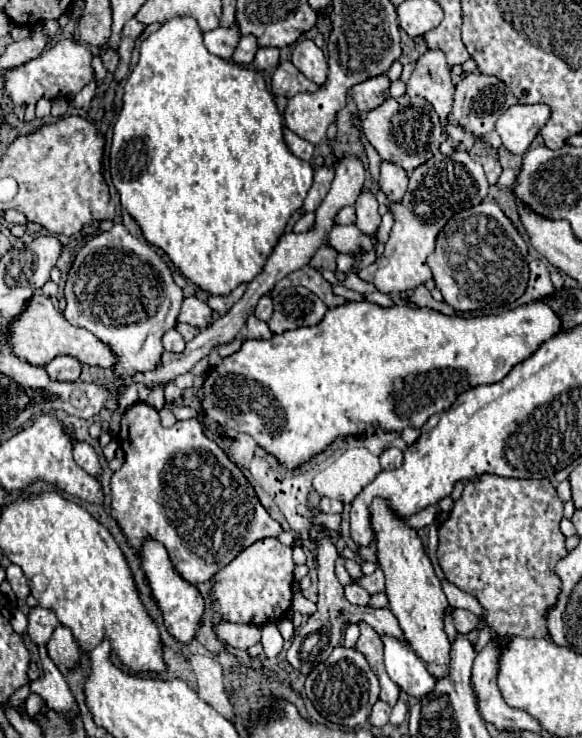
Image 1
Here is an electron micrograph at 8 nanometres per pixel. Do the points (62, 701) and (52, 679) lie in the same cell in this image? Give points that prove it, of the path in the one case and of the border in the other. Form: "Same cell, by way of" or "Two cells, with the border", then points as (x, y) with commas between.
Same cell, by way of (57, 696)

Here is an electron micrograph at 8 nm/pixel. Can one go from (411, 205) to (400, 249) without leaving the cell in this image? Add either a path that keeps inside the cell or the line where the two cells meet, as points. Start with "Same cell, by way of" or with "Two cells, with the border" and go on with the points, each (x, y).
Same cell, by way of (402, 237)

